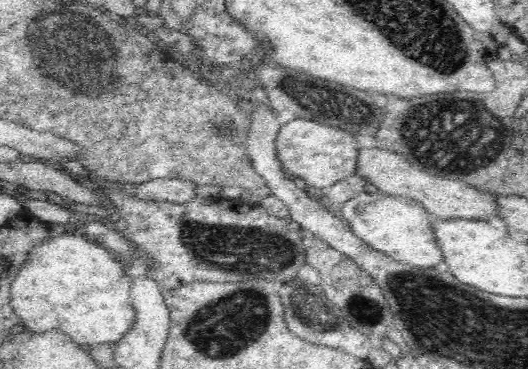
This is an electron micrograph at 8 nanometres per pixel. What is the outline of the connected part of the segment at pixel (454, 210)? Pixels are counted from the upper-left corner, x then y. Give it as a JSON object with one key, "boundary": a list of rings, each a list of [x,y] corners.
{"boundary":[[[360,148],[357,161],[357,174],[367,178],[379,191],[389,195],[409,197],[417,200],[429,210],[432,215],[442,220],[471,219],[491,221],[501,217],[501,208],[497,202],[497,194],[491,190],[481,190],[468,183],[432,176],[413,167],[404,157],[395,152],[379,148]]]}

